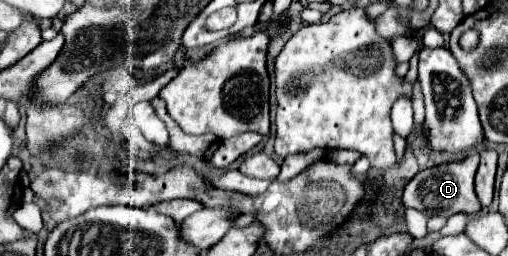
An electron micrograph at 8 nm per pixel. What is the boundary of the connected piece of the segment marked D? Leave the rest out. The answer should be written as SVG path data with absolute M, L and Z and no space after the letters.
M478 152L466 156L464 160L456 162L446 162L434 168L426 168L418 172L402 192L402 204L408 208L416 208L424 212L426 216L432 214L446 214L452 216L454 212L464 212L464 214L476 214L480 212L480 202L476 200L474 194L474 174L478 168Z

